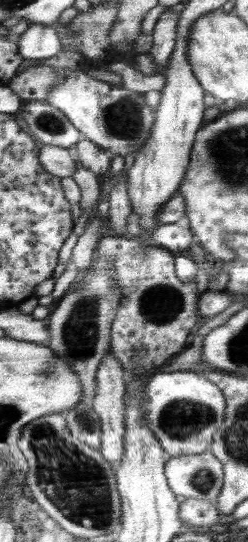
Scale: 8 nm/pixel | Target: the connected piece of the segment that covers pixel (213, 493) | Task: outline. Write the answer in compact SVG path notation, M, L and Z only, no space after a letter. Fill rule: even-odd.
M209 449L200 454L170 457L165 475L168 475L168 486L177 495L214 504L220 495L221 485L224 485L221 460Z

